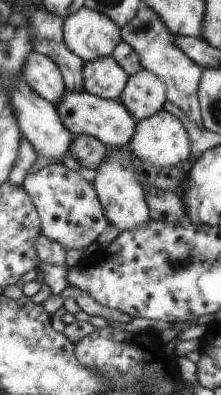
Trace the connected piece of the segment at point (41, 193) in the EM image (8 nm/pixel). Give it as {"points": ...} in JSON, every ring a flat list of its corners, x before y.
{"points":[[52,163,34,174,27,174,21,186,37,210,41,234,58,242,65,249,84,249,94,242,107,226,106,217,92,183,80,177,76,171,64,167,62,163]]}

